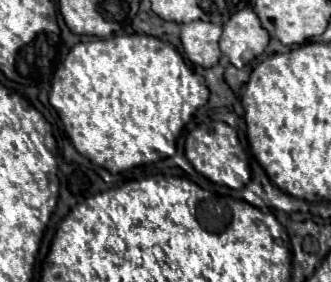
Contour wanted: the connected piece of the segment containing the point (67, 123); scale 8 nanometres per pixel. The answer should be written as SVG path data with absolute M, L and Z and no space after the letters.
M116 34L107 38L91 38L76 44L55 70L50 90L50 104L62 118L64 130L74 148L94 164L112 174L134 166L150 164L176 154L176 140L184 124L198 108L208 102L210 90L200 74L186 66L184 58L168 42L144 34Z

